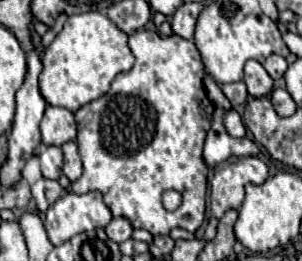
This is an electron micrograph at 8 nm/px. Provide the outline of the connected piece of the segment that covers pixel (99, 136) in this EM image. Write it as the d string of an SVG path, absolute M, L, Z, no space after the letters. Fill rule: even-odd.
M143 29L143 31L135 31L133 35L129 35L129 47L131 47L131 51L133 51L133 55L135 55L135 59L137 59L135 65L133 65L133 69L131 69L129 73L121 73L119 77L115 77L115 81L111 83L111 89L109 89L103 97L95 99L95 101L83 105L79 111L75 111L75 119L77 119L77 143L79 143L81 159L83 159L83 175L71 185L71 189L73 189L75 193L101 191L107 207L109 207L111 213L113 213L113 217L119 217L119 215L127 217L135 229L141 227L141 229L147 229L147 231L153 233L153 235L169 235L169 231L171 231L173 227L181 227L181 229L187 229L187 231L193 231L193 233L195 233L195 231L199 229L199 225L203 223L203 219L205 219L207 165L205 165L205 161L203 161L203 141L205 141L205 135L207 135L207 131L209 131L209 127L211 127L211 115L213 115L213 109L215 109L215 105L207 99L205 89L203 89L203 75L205 75L205 71L203 71L201 55L199 55L199 51L197 51L197 47L195 47L193 41L187 41L187 39L175 37L175 35L163 39L163 37L159 37L159 33L155 33L155 31L145 31L145 29ZM167 189L175 189L175 191L179 191L181 197L183 197L183 203L181 203L175 211L167 211L167 209L161 205L161 193L167 191Z

